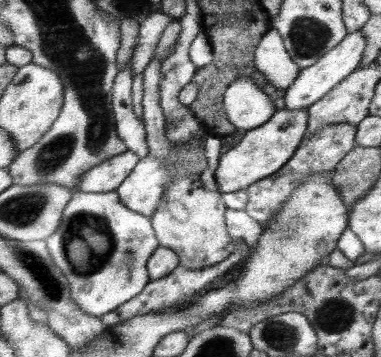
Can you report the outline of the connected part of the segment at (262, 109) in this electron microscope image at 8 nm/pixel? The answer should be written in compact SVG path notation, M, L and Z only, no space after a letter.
M253 78L230 86L225 92L223 104L228 118L236 125L237 130L246 132L266 124L278 111L270 95Z

